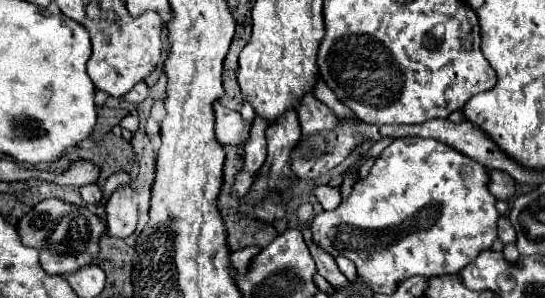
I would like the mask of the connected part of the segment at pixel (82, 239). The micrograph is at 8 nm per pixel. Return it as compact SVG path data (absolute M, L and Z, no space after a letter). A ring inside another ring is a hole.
M58 198L40 202L18 222L18 234L24 246L36 248L40 252L40 266L48 274L62 274L62 272L70 274L88 266L92 256L98 254L98 240L104 230L106 230L104 220L92 214L86 206L66 204ZM38 218L42 218L42 226L34 226L34 220Z

